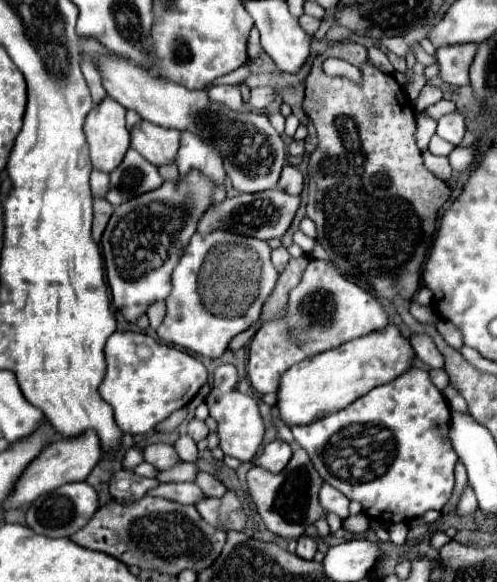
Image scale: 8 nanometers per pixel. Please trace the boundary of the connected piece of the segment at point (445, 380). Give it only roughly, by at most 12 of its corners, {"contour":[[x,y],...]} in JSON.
{"contour":[[444,369],[430,370],[433,384],[441,391],[449,383]]}

